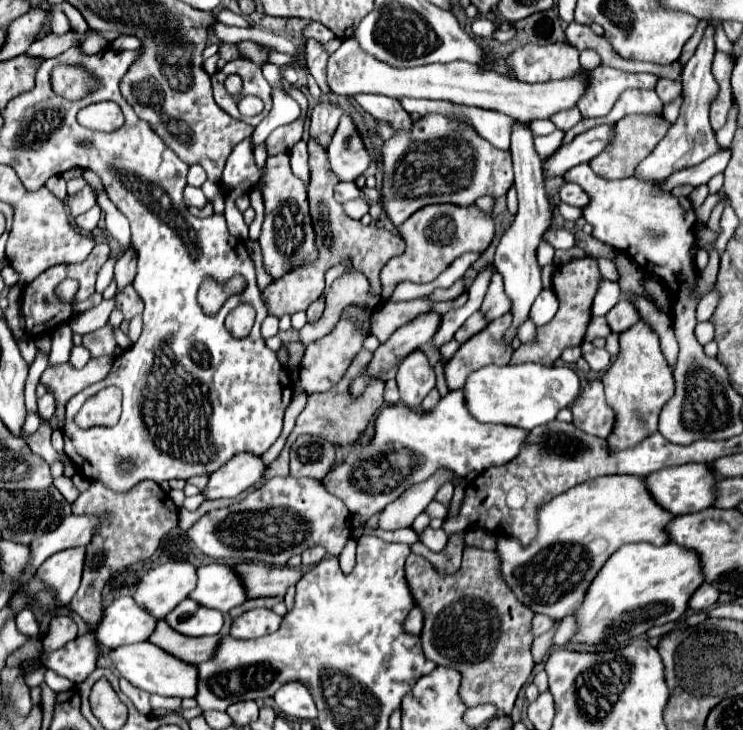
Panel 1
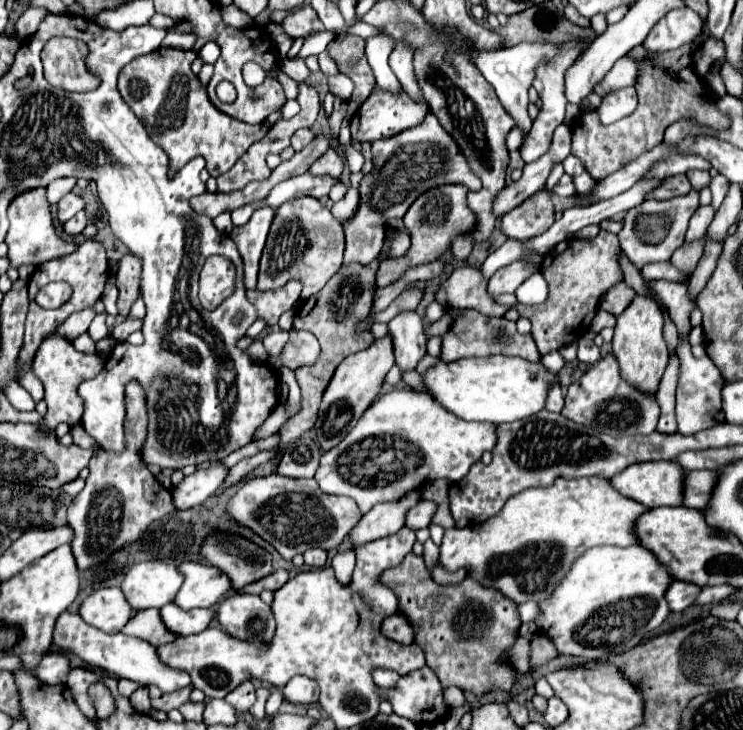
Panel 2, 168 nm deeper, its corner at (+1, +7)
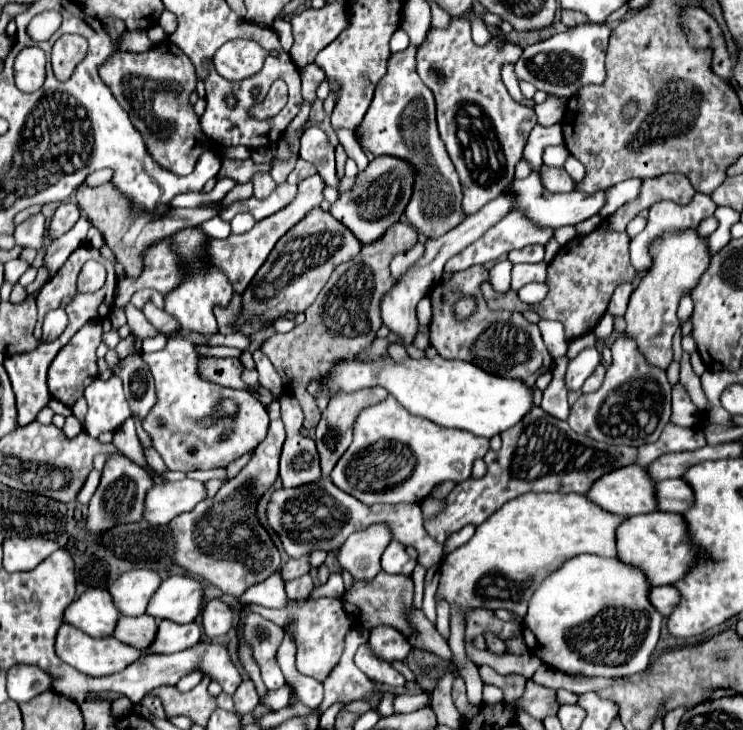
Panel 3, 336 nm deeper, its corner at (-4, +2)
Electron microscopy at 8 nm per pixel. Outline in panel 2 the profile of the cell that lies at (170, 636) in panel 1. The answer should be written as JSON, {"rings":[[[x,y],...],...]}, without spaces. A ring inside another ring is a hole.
{"rings":[[[158,609],[138,611],[138,613],[122,627],[122,633],[124,633],[124,635],[130,635],[130,637],[144,639],[144,641],[148,641],[148,643],[154,645],[154,647],[164,645],[164,643],[170,643],[170,641],[176,639],[176,637],[162,625],[162,619],[158,617]]]}

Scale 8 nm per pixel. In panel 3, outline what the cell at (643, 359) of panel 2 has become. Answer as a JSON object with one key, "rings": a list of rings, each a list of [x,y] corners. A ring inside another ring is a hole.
{"rings":[[[685,230],[679,234],[665,234],[665,238],[659,238],[651,246],[651,256],[653,266],[631,294],[629,308],[625,312],[627,322],[625,334],[627,338],[633,338],[637,342],[637,348],[649,366],[667,370],[667,366],[673,360],[671,338],[679,328],[677,318],[679,298],[683,296],[683,292],[693,290],[697,286],[701,274],[709,266],[709,252],[705,240],[697,236],[697,230]]]}

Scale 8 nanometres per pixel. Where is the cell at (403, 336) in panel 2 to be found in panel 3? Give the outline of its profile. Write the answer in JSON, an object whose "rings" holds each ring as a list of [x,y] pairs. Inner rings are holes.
{"rings":[[[501,194],[497,196],[495,200],[491,200],[489,204],[485,204],[479,212],[467,216],[457,228],[453,228],[451,232],[447,232],[445,236],[441,238],[435,238],[435,240],[427,240],[425,244],[425,254],[423,258],[387,292],[387,296],[383,298],[381,302],[381,318],[383,318],[383,324],[399,336],[399,342],[403,346],[409,346],[413,344],[415,336],[417,336],[417,330],[419,330],[419,320],[417,320],[417,302],[429,294],[431,286],[435,286],[435,282],[441,280],[441,274],[443,274],[443,266],[449,258],[453,258],[455,254],[459,254],[461,250],[465,250],[467,246],[471,246],[471,242],[477,242],[479,236],[483,236],[491,226],[495,226],[495,222],[499,222],[501,218],[505,218],[515,206],[515,198],[511,194]]]}

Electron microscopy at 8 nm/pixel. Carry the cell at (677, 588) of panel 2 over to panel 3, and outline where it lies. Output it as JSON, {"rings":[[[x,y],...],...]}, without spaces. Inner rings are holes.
{"rings":[[[657,586],[651,590],[649,600],[667,618],[671,616],[671,610],[679,606],[679,590],[675,590],[675,586]]]}

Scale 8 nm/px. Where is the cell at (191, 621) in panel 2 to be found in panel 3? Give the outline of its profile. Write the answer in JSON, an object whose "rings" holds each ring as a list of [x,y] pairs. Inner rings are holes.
{"rings":[[[161,620],[155,642],[149,646],[149,652],[173,654],[197,644],[199,640],[201,640],[201,628],[195,622],[175,624],[175,622]]]}

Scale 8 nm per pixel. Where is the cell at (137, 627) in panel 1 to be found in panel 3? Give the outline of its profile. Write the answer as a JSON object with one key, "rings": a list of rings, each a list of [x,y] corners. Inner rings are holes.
{"rings":[[[101,588],[83,592],[65,612],[65,622],[77,626],[93,638],[109,638],[115,632],[119,610],[111,602],[111,594]]]}

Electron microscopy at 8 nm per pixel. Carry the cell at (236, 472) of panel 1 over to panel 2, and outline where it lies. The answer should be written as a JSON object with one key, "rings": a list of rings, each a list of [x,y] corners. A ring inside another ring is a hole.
{"rings":[[[220,463],[210,465],[208,469],[196,469],[192,475],[184,477],[170,493],[176,509],[190,509],[204,503],[226,479],[228,469],[222,469]]]}

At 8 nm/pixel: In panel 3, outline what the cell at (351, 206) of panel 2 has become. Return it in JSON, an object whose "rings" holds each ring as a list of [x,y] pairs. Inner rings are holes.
{"rings":[[[311,126],[303,132],[299,154],[301,154],[303,160],[313,162],[317,166],[317,172],[327,182],[327,186],[333,186],[333,188],[339,190],[339,176],[337,176],[337,170],[335,170],[333,144],[329,142],[327,134],[321,128]]]}

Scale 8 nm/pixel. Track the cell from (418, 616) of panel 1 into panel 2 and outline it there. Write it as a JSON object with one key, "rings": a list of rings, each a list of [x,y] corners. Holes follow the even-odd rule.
{"rings":[[[400,613],[386,617],[386,621],[382,621],[382,625],[380,625],[380,631],[386,639],[402,643],[402,645],[410,645],[414,641],[412,625]]]}

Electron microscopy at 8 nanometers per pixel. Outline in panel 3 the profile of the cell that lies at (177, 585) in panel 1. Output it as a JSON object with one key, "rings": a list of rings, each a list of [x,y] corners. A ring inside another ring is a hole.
{"rings":[[[139,568],[121,574],[119,580],[109,588],[109,592],[123,616],[141,616],[147,610],[151,594],[159,590],[161,582],[163,580],[159,572]]]}

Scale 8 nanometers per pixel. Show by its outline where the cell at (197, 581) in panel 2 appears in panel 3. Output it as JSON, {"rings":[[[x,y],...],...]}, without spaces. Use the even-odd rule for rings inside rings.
{"rings":[[[169,576],[163,580],[147,606],[147,614],[157,620],[169,618],[177,624],[187,624],[201,614],[205,592],[199,580],[187,576]]]}

